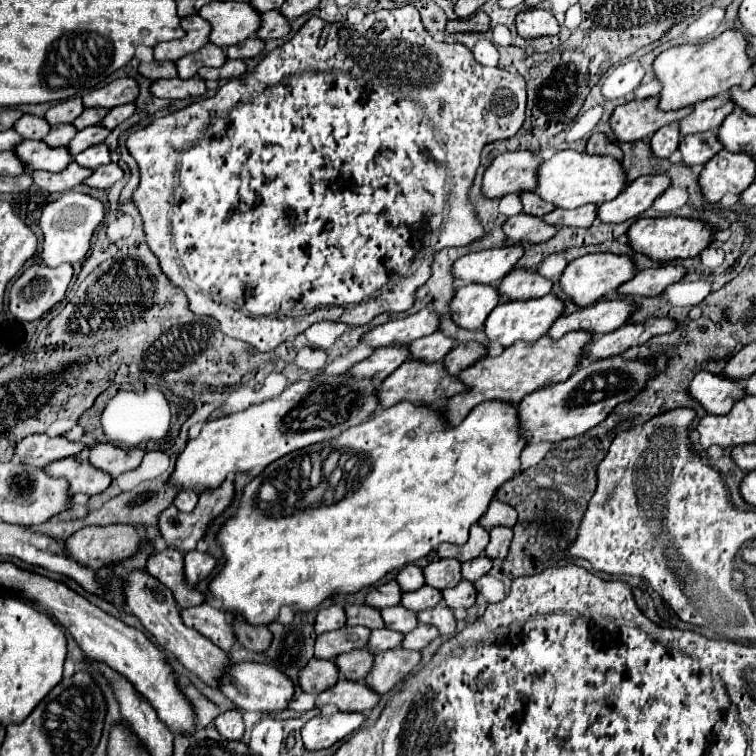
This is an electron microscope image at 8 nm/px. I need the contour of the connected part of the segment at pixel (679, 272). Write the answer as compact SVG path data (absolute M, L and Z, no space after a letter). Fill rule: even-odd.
M663 265L659 269L645 269L635 273L633 279L625 281L617 293L619 295L639 295L639 297L655 297L661 295L669 285L677 283L685 275L681 265Z

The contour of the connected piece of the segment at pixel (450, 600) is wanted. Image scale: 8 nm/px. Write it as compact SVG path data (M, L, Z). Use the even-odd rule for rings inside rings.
M459 581L459 585L455 585L453 589L443 589L443 599L447 603L447 607L457 609L457 607L465 607L469 609L475 603L477 591L473 587L471 581Z

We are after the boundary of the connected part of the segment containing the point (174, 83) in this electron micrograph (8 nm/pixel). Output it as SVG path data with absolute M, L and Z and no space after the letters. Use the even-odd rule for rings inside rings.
M201 77L193 79L159 79L151 85L151 93L161 99L189 99L189 97L201 97L207 93L205 81Z

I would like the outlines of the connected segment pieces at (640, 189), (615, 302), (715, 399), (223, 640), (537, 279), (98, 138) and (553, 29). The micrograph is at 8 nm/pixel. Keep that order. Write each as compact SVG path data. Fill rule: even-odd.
M645 175L631 181L613 201L597 207L597 219L603 223L623 223L641 215L655 197L659 197L669 187L669 177L665 175Z
M609 299L599 301L595 305L583 307L571 315L561 315L547 331L547 337L553 341L561 339L571 331L587 331L593 335L611 333L621 327L633 311L633 305L627 299Z
M699 371L693 377L691 385L689 385L689 393L707 409L707 413L711 413L711 415L725 415L725 413L729 413L729 409L733 407L735 401L745 397L745 385L739 379L731 381L731 377L723 377L723 373L715 375L715 373L709 373L709 371Z
M203 601L201 605L181 609L181 619L187 627L209 637L217 647L229 651L235 635L233 635L233 629L229 629L227 615L221 613L219 609L211 607L207 601Z
M513 269L511 273L507 273L497 291L501 293L503 299L509 301L525 301L525 299L533 299L533 297L541 297L547 295L551 291L551 281L541 277L537 271L525 271L525 269Z
M91 125L91 127L85 127L77 133L77 137L69 143L69 151L73 155L81 153L83 149L91 147L91 145L97 145L97 143L103 143L107 137L111 135L111 131L103 125Z
M527 9L527 11L517 13L515 25L517 25L519 35L525 39L535 39L541 35L559 33L557 19L545 9Z

